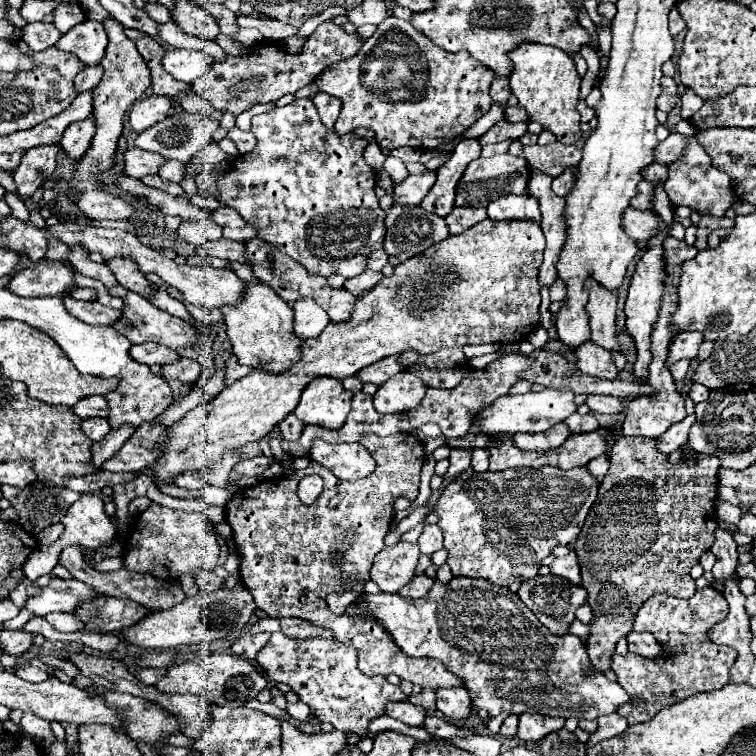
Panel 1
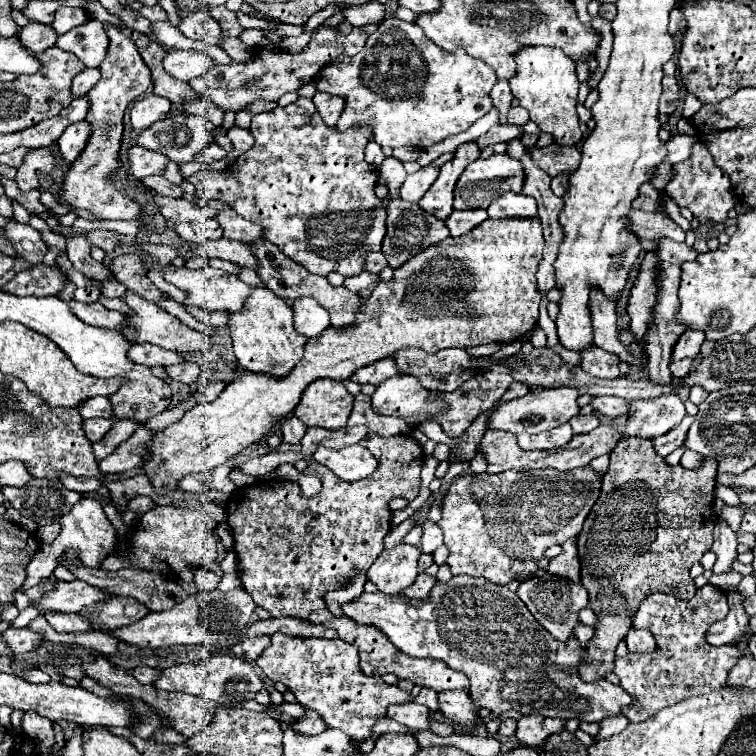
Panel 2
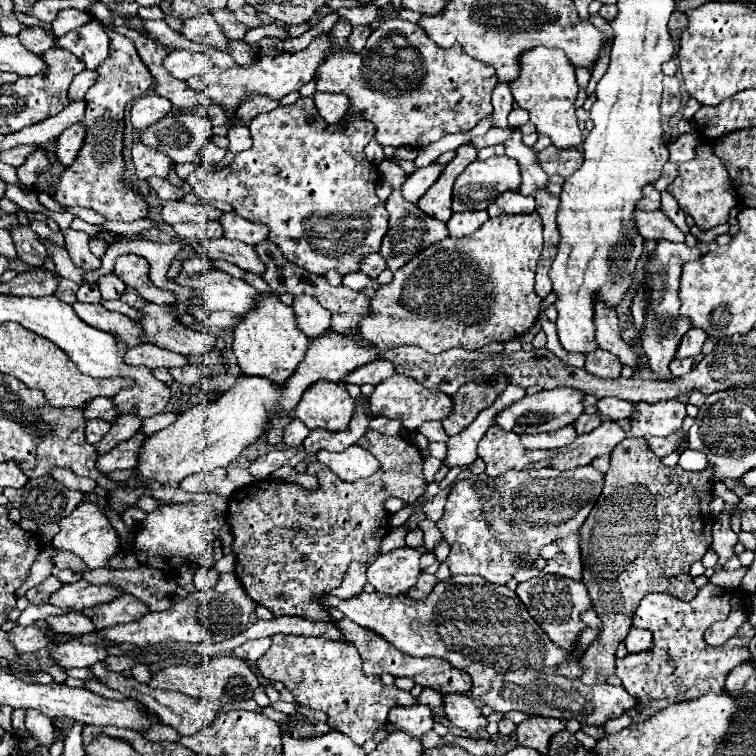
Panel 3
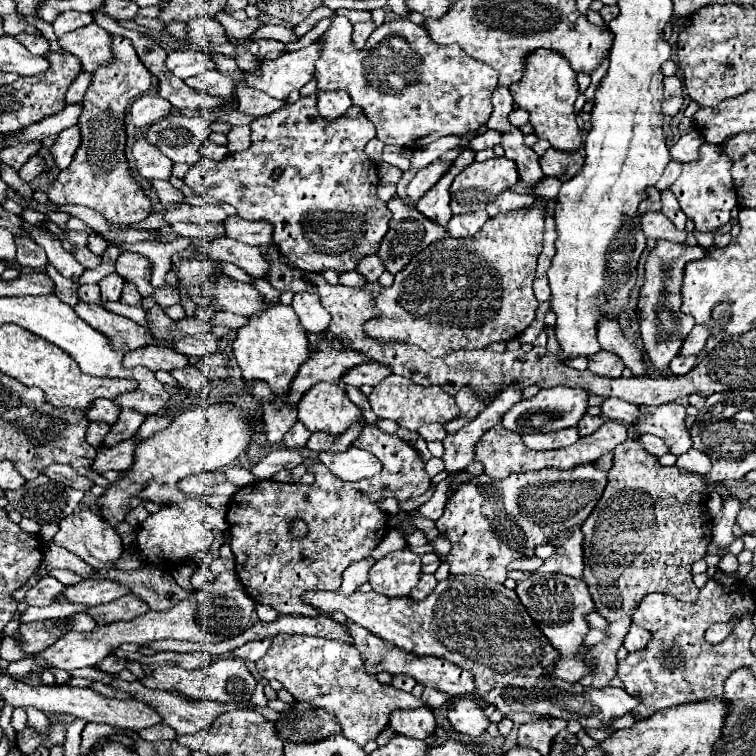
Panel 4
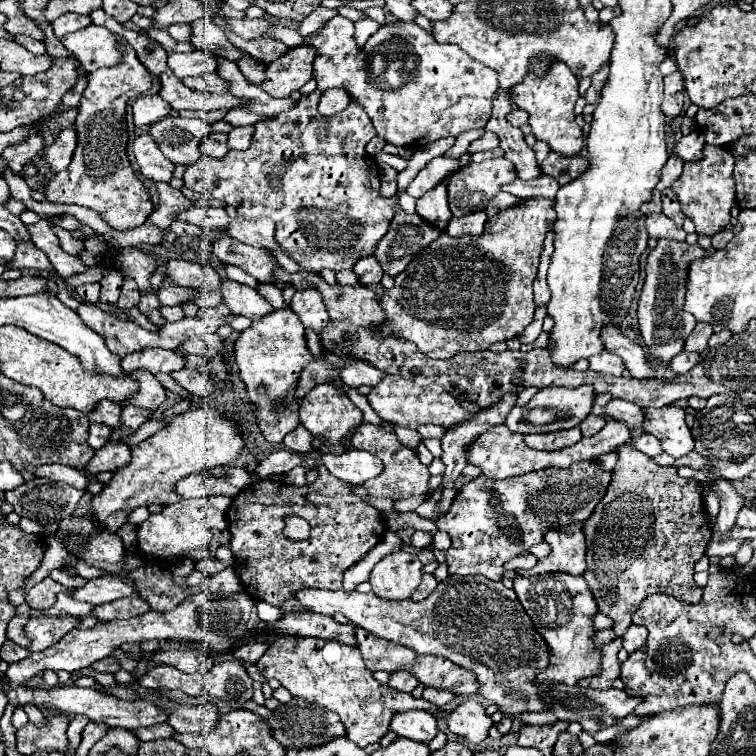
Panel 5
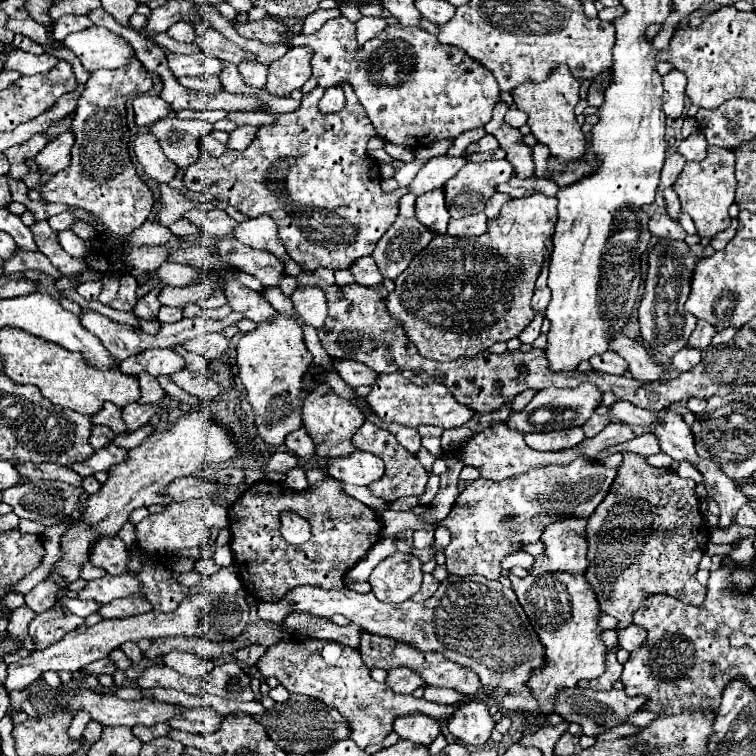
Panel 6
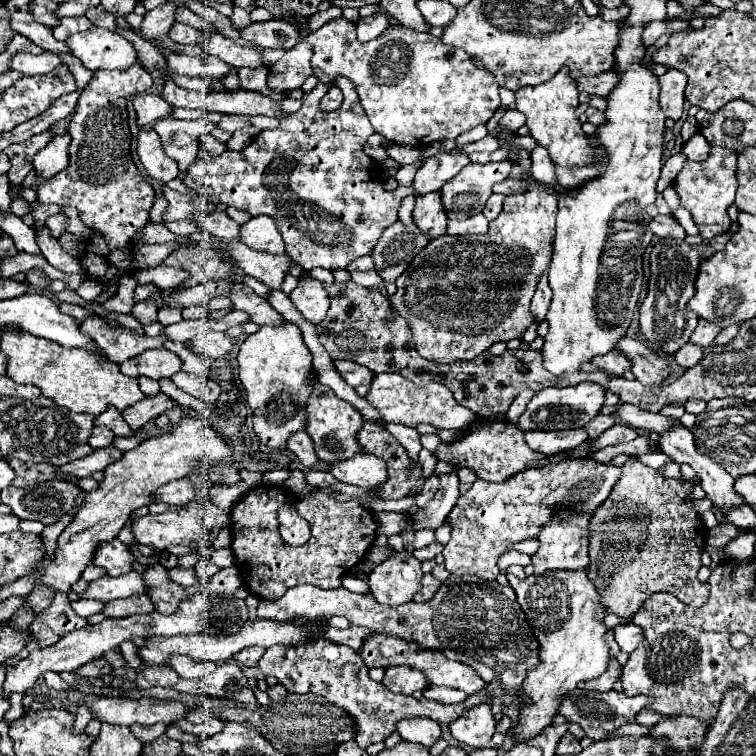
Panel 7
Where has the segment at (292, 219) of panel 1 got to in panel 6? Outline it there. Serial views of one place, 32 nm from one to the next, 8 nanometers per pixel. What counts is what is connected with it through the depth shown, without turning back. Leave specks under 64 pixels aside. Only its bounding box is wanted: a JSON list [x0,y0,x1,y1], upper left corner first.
[184,86,408,272]

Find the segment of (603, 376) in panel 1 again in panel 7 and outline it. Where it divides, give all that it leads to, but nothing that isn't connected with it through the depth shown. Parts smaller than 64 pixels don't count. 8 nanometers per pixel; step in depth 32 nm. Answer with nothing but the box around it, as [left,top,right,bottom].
[592,350,630,376]

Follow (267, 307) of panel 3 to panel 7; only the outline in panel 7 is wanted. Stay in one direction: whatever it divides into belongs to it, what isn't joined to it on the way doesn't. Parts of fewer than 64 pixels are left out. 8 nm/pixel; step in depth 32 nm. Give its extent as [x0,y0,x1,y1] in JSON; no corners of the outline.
[238,320,312,448]

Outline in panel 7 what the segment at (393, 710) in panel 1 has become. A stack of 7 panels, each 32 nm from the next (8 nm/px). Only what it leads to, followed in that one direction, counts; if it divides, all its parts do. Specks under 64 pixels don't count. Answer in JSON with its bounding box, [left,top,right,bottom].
[396,716,442,748]

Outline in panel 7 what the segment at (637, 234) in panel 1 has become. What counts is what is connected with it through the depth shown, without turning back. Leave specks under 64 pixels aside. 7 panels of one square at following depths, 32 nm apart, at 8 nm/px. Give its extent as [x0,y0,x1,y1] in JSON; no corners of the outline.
[650,214,686,240]

